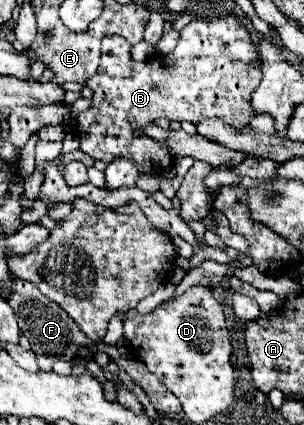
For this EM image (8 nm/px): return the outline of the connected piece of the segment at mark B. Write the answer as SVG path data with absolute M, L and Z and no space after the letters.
M219 16L209 20L195 20L181 30L181 40L177 48L169 54L155 54L143 62L135 62L131 58L131 44L121 36L105 36L101 48L101 66L99 72L87 80L87 86L93 90L91 106L79 112L73 128L79 134L81 150L89 154L93 160L101 160L111 164L117 158L129 158L139 174L161 176L167 168L173 166L173 158L165 146L159 146L157 140L145 134L145 128L153 124L157 118L167 120L189 120L199 124L205 118L219 118L233 126L235 130L243 130L253 118L251 94L261 84L261 58L257 46L251 40L247 28L235 18Z

